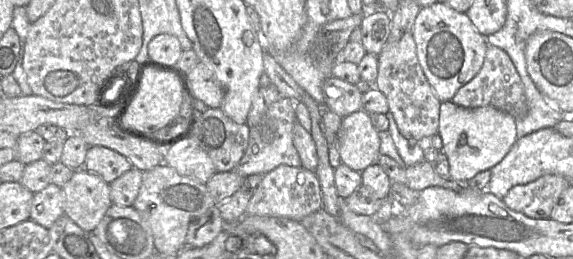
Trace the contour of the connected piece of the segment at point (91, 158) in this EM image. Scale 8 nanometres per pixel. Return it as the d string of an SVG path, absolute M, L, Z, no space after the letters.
M103 146L89 147L83 166L87 173L98 175L107 184L132 168L133 165L126 157Z

